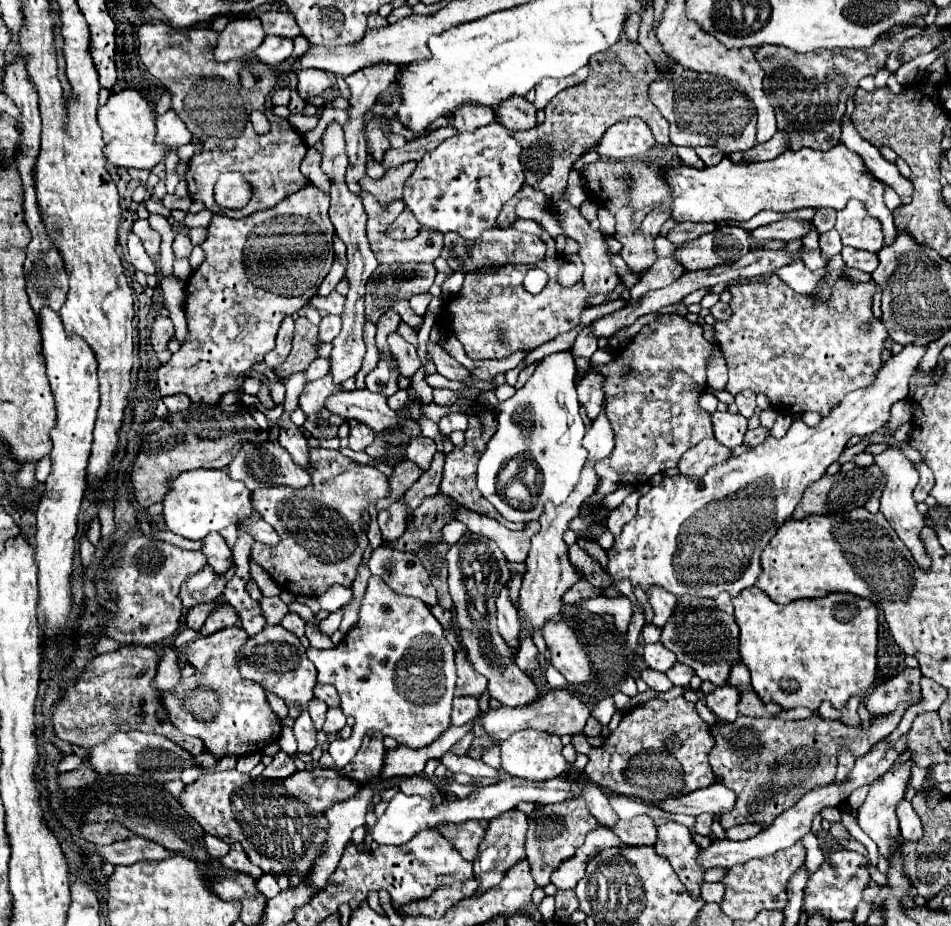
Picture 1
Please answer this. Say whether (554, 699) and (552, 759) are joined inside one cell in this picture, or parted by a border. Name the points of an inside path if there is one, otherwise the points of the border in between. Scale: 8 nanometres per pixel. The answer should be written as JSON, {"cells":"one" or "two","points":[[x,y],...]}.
{"cells":"two","points":[[499,744],[503,743],[508,737],[511,737],[511,734],[514,734],[515,732],[524,729],[545,731],[551,734],[558,734],[562,737]]}

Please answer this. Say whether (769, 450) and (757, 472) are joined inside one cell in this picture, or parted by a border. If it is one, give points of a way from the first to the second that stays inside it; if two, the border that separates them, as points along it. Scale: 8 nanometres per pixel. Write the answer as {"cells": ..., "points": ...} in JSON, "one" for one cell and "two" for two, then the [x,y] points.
{"cells":"one","points":[[761,461]]}

